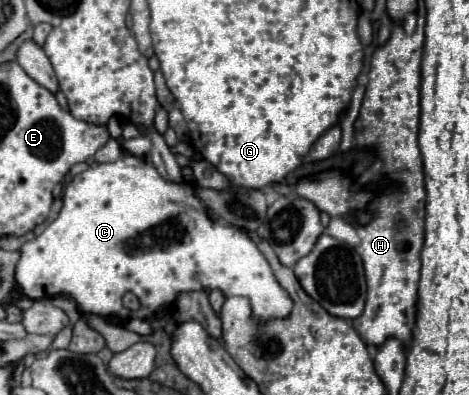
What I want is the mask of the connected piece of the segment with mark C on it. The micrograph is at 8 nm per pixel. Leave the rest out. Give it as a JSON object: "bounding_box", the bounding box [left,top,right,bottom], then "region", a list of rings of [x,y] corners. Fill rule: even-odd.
{"bounding_box":[16,153,292,321],"region":[[[124,153],[114,163],[91,165],[84,173],[72,177],[64,191],[64,205],[58,219],[52,221],[36,239],[26,241],[20,247],[16,283],[20,291],[34,301],[68,295],[82,307],[84,313],[100,317],[152,317],[156,311],[168,307],[178,293],[198,291],[204,287],[220,289],[226,297],[248,297],[254,317],[260,321],[286,317],[292,311],[288,293],[278,285],[266,257],[246,233],[236,227],[210,221],[202,201],[194,195],[190,185],[164,181],[148,159],[134,157],[130,153]],[[128,291],[140,299],[138,311],[128,311],[122,305],[122,295]]]}

